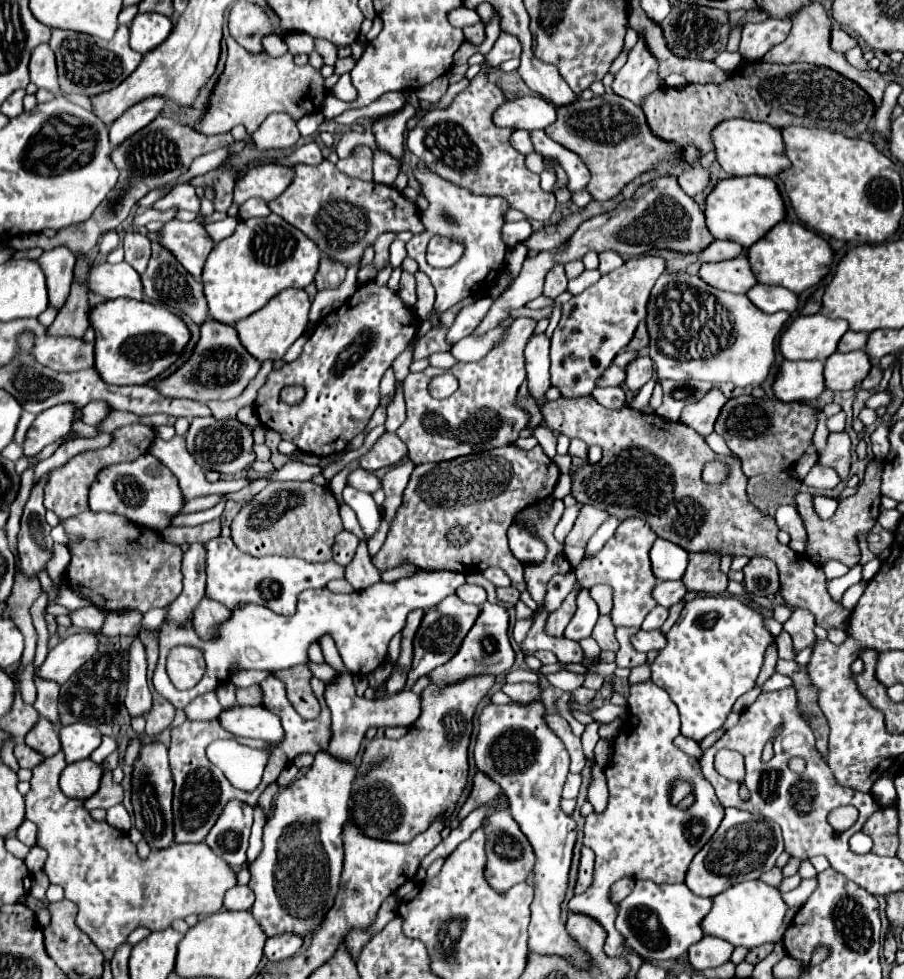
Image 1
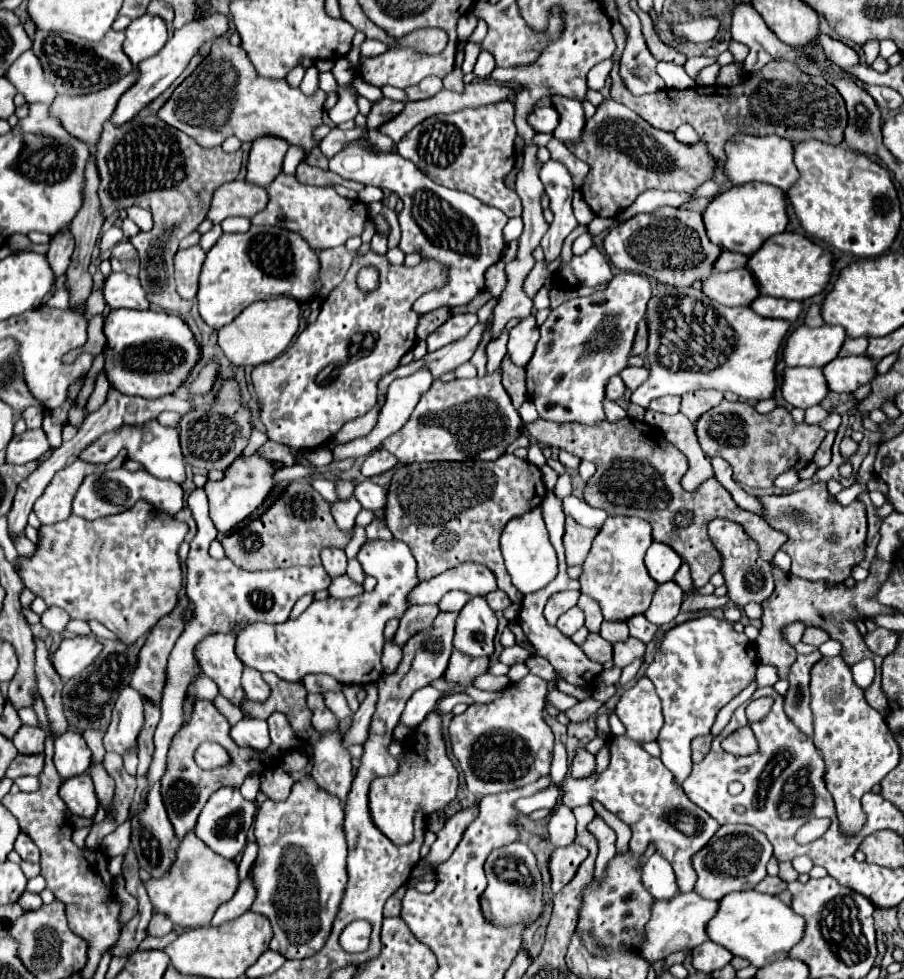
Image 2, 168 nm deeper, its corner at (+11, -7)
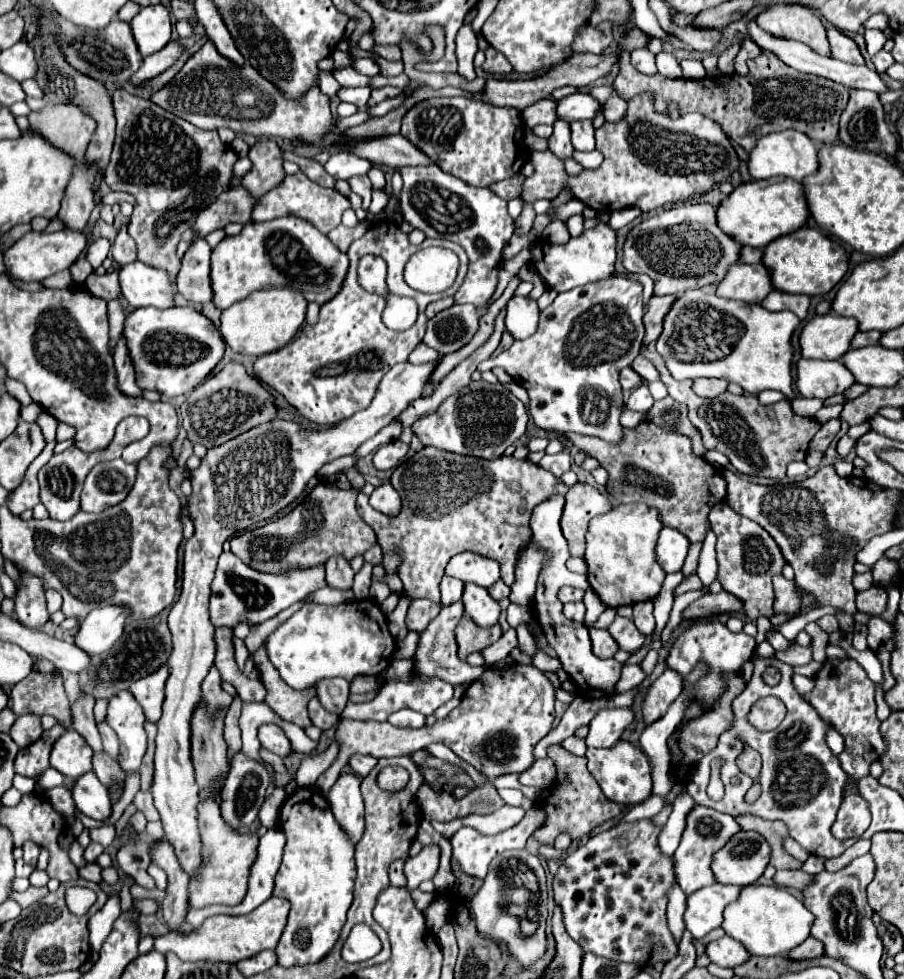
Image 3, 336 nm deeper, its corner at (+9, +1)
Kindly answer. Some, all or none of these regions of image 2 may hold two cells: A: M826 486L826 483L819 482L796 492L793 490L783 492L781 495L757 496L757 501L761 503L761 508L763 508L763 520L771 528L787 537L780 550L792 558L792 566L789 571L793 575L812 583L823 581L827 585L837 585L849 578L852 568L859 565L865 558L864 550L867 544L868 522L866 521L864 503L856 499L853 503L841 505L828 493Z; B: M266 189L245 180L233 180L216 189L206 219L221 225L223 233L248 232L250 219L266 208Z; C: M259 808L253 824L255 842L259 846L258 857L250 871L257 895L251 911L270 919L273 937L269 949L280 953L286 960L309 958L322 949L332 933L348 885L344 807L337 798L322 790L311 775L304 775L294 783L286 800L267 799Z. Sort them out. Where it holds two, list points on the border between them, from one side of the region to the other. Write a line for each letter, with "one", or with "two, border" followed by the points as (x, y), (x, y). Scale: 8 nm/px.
A: one
B: two, border (249, 219), (247, 217), (230, 216), (221, 224)
C: one

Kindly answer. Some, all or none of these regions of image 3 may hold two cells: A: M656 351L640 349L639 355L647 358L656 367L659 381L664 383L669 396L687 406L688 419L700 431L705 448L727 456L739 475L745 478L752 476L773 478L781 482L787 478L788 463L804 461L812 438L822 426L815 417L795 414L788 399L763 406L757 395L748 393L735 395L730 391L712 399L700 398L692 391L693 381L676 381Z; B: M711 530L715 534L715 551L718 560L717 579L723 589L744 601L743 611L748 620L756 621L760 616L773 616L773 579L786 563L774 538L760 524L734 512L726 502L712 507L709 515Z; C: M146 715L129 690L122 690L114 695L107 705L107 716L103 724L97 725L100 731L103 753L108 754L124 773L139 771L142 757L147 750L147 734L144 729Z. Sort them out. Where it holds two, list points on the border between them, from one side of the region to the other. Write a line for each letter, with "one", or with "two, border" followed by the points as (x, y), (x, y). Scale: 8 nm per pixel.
A: one
B: one
C: two, border (105, 721), (116, 735), (118, 741), (119, 752), (116, 757), (117, 760)

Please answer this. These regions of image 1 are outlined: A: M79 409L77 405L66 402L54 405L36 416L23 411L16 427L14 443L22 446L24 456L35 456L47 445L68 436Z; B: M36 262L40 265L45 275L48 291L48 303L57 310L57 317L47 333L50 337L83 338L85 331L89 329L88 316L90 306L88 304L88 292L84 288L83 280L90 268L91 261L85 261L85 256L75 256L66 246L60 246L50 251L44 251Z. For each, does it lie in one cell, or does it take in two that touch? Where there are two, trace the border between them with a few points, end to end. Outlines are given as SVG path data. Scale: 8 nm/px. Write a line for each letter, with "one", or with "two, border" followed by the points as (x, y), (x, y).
A: two, border (36, 416), (25, 433), (22, 445)
B: two, border (78, 256), (73, 267), (73, 279), (68, 295), (58, 312)

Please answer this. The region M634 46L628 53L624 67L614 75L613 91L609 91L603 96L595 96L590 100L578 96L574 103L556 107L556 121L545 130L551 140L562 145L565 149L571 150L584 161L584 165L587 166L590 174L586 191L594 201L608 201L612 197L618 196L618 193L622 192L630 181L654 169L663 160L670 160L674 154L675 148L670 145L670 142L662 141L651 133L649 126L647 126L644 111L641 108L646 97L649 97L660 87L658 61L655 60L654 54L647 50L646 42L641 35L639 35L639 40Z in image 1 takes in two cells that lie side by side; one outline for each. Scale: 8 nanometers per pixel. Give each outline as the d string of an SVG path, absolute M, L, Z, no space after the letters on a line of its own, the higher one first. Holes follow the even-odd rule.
M639 35L635 47L628 53L627 62L615 76L612 90L619 97L643 106L646 97L659 89L658 61L647 50L646 42Z
M613 91L590 100L578 96L574 103L556 107L556 121L546 128L545 133L584 161L590 174L586 191L592 200L611 200L630 181L672 158L674 146L651 133L643 112L640 106Z

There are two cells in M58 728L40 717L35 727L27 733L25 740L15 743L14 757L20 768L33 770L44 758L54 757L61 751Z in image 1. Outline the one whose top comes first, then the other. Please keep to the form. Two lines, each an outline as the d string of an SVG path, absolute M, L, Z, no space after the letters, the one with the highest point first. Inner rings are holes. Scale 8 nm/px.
M40 717L35 727L25 736L24 742L42 757L54 757L61 751L58 730L49 719Z
M24 741L15 743L14 757L16 757L20 768L31 770L44 761L44 757L34 751L34 749L31 749L31 747L28 747Z

